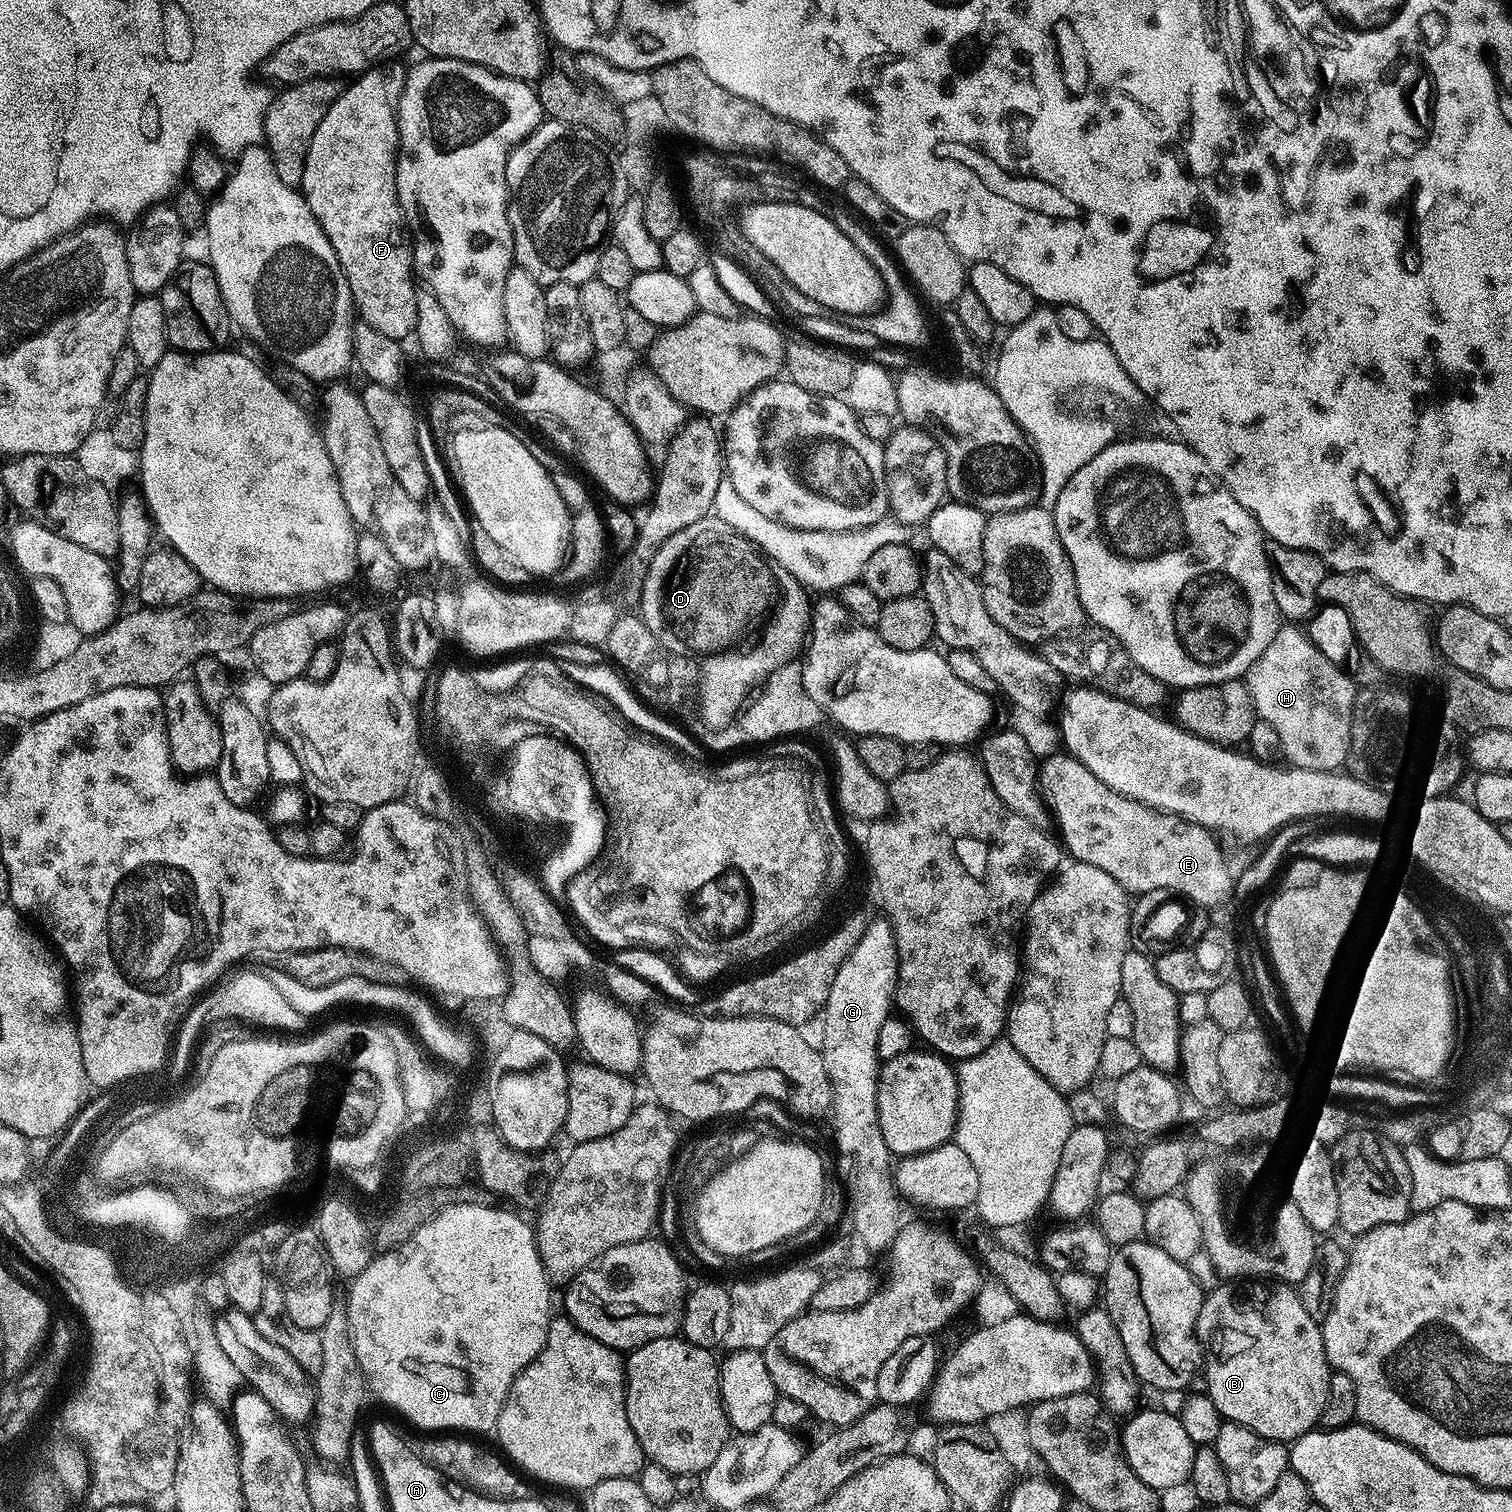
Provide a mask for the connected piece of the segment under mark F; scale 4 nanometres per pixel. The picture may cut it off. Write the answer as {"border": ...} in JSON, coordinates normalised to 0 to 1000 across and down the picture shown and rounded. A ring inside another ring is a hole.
{"border":[[[257,41],[237,48],[231,55],[233,56],[226,60],[224,65],[218,70],[218,73],[216,73],[216,78],[213,78],[213,81],[210,81],[210,86],[208,86],[208,91],[205,91],[205,99],[202,102],[202,110],[200,115],[200,120],[198,122],[204,133],[205,139],[208,142],[208,144],[213,149],[218,163],[221,163],[221,168],[229,181],[229,187],[231,187],[233,200],[237,211],[241,214],[247,216],[247,218],[250,218],[250,221],[255,221],[255,224],[265,226],[269,226],[269,222],[271,224],[275,219],[275,191],[276,190],[276,186],[274,185],[272,161],[271,161],[271,154],[269,153],[267,140],[265,138],[265,132],[262,128],[262,101],[265,94],[265,89],[262,85],[262,68],[265,67],[265,63],[267,59],[268,50],[268,43],[265,43],[265,41]]]}

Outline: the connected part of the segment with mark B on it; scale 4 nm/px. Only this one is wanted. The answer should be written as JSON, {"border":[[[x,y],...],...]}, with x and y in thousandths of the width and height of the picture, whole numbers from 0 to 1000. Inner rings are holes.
{"border":[[[817,845],[801,853],[791,872],[792,879],[799,883],[798,923],[810,940],[821,942],[838,952],[854,954],[872,942],[878,927],[881,907],[876,892],[876,882],[868,868],[864,866],[860,854],[849,848]]]}

